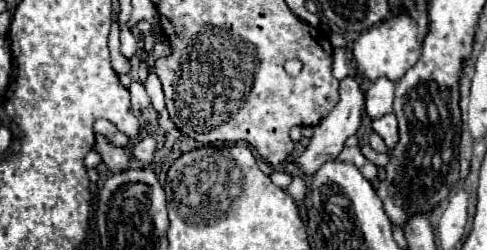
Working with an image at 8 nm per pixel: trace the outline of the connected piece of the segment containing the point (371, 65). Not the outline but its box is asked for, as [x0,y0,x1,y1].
[353,16,421,82]

